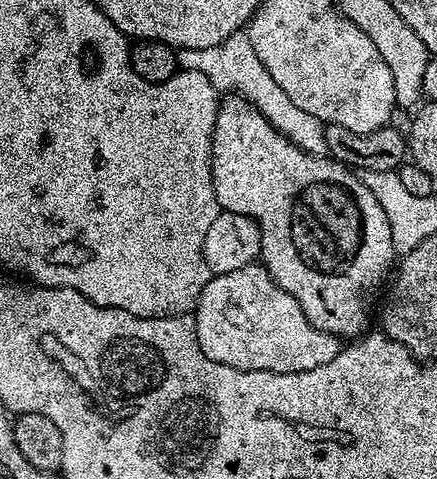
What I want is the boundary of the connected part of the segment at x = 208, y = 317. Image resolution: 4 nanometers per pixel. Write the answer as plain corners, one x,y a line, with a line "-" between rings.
246,267
220,276
212,275
211,281
198,289
193,300
193,331
199,349
213,362
246,372
300,372
311,370
313,366
323,366
333,359
341,350
340,337
312,327
292,296
285,295
270,279
254,276
251,271

